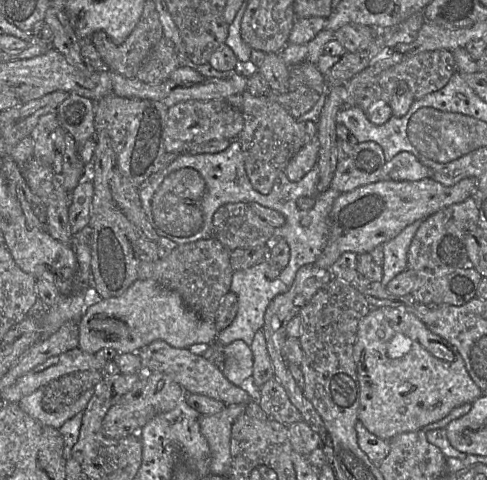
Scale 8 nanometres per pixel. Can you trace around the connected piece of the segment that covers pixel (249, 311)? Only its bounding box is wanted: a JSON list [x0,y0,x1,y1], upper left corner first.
[217,258,289,347]

